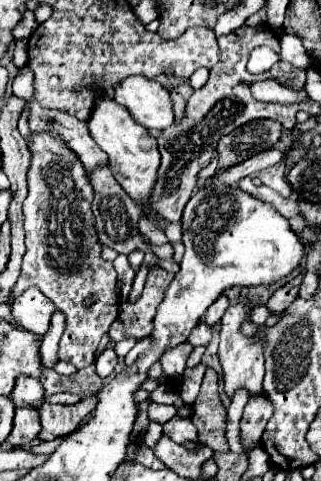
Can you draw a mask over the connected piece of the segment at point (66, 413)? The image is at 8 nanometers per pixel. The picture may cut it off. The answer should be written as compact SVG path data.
M90 395L76 405L52 405L42 401L38 407L40 423L42 423L42 431L38 439L54 441L58 437L70 435L82 423L82 419L86 419L94 411L96 401L98 401L96 395Z

